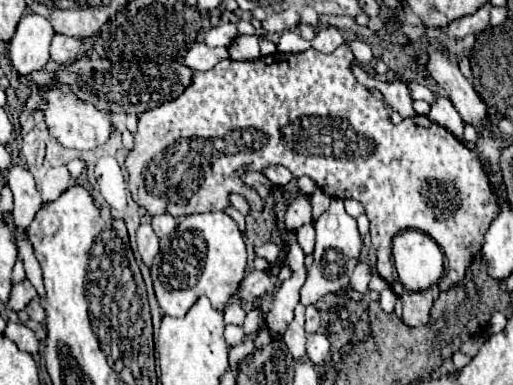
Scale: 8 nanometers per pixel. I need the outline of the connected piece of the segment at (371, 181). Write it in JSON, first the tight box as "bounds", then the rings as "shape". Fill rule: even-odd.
{"bounds":[126,46,496,326],"shape":[[[340,46],[332,54],[308,48],[298,54],[276,52],[254,62],[226,58],[208,72],[194,72],[190,86],[176,100],[140,114],[134,148],[126,152],[130,192],[134,202],[144,208],[148,216],[170,214],[180,218],[198,212],[226,210],[230,206],[230,194],[240,194],[254,212],[262,212],[266,202],[254,186],[242,180],[242,170],[262,172],[268,166],[286,166],[294,176],[310,176],[330,198],[354,198],[366,208],[372,244],[378,256],[376,270],[392,286],[396,296],[402,298],[402,320],[408,326],[422,326],[428,322],[430,308],[438,294],[466,276],[470,258],[482,248],[484,234],[496,216],[496,198],[478,156],[426,116],[406,118],[408,142],[398,142],[396,126],[390,122],[382,100],[374,98],[352,74],[354,62],[356,58],[350,48]],[[408,228],[428,234],[446,256],[446,276],[428,290],[408,291],[394,279],[392,238]]]}

